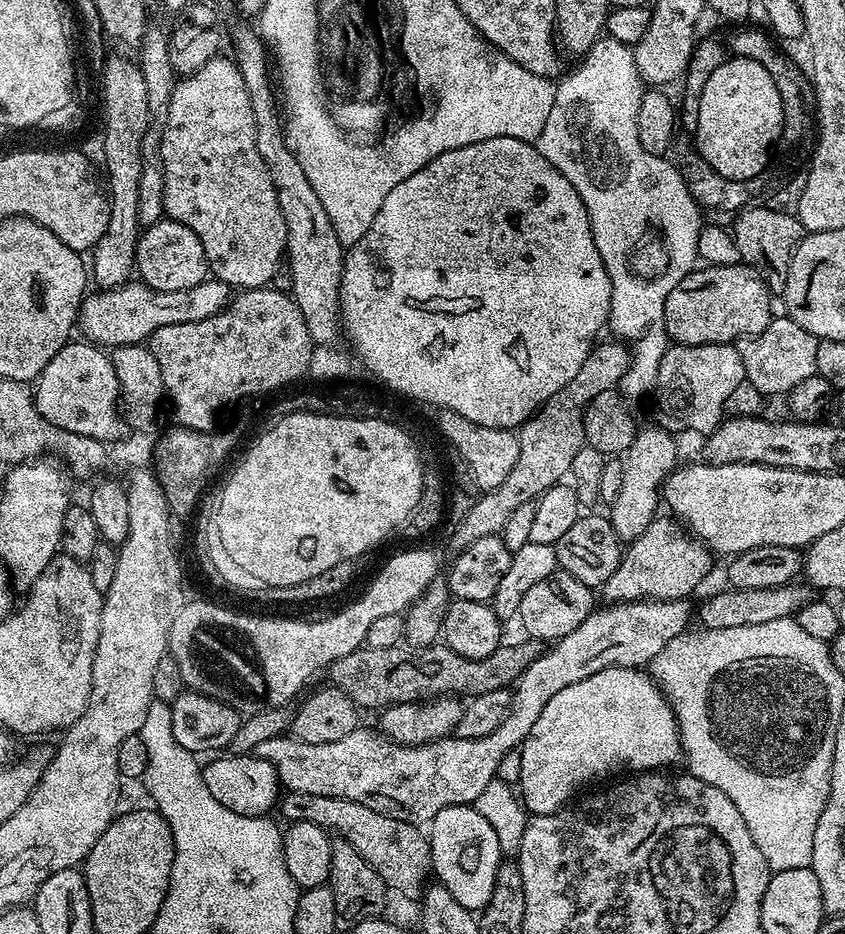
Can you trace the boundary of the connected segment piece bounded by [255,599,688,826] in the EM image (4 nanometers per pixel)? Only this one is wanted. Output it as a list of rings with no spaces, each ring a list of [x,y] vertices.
[[[637,600],[635,602],[625,602],[622,604],[609,603],[608,608],[597,607],[586,618],[586,622],[582,622],[582,626],[578,626],[578,630],[570,630],[570,634],[566,634],[561,640],[555,641],[549,650],[541,651],[538,658],[534,658],[534,662],[530,662],[530,666],[526,666],[526,670],[518,677],[514,687],[511,689],[512,705],[506,714],[506,718],[502,718],[502,726],[495,728],[488,736],[482,738],[466,738],[465,740],[457,740],[455,738],[445,738],[442,740],[431,740],[429,744],[397,744],[396,741],[388,739],[387,736],[379,731],[358,726],[350,734],[346,734],[346,738],[338,738],[338,742],[322,742],[321,744],[311,744],[310,742],[302,742],[293,738],[291,735],[275,736],[275,738],[266,738],[266,742],[258,742],[255,755],[260,756],[266,762],[270,762],[270,766],[274,766],[274,770],[278,774],[281,785],[289,792],[297,792],[298,794],[314,794],[315,796],[329,796],[330,798],[346,798],[350,802],[358,802],[362,806],[370,806],[370,810],[378,810],[378,814],[390,814],[390,818],[398,818],[402,822],[410,822],[417,826],[427,825],[438,814],[438,810],[446,810],[446,806],[458,806],[459,804],[475,805],[478,794],[482,794],[482,790],[486,790],[486,786],[490,786],[490,782],[497,779],[496,771],[498,770],[498,762],[502,762],[502,758],[506,754],[517,751],[520,745],[524,743],[525,738],[530,734],[530,730],[534,726],[534,722],[538,722],[538,714],[542,714],[542,710],[546,710],[546,702],[550,702],[550,698],[554,698],[554,694],[559,694],[561,690],[566,690],[566,686],[574,686],[574,682],[582,682],[582,678],[590,678],[590,674],[598,674],[607,668],[640,668],[641,666],[651,665],[655,656],[678,634],[677,629],[672,629],[675,624],[684,624],[688,620],[687,603],[677,602],[675,600],[666,600],[661,603],[658,600]]]

